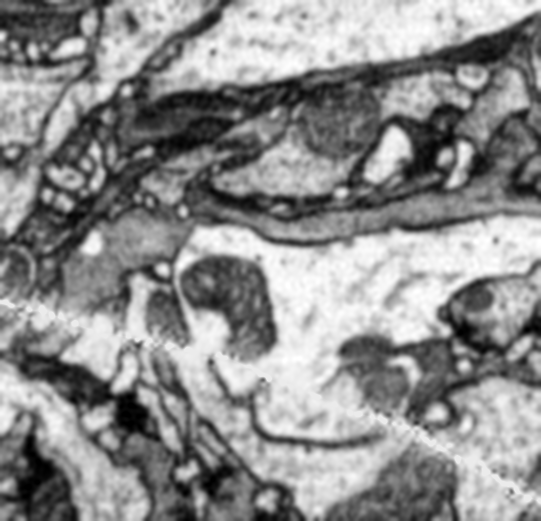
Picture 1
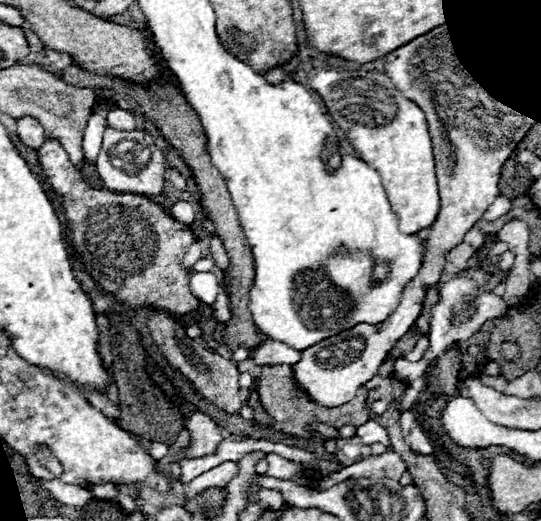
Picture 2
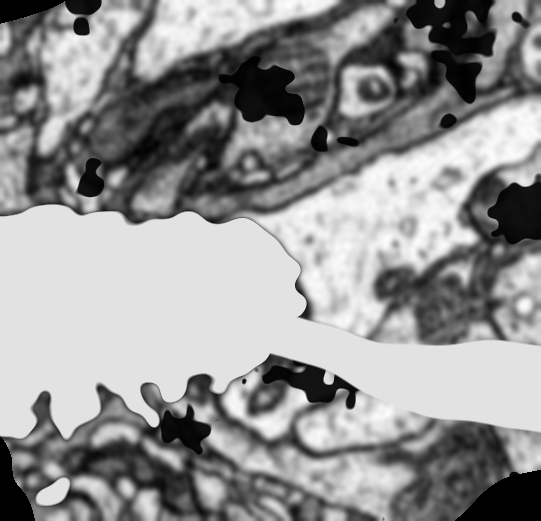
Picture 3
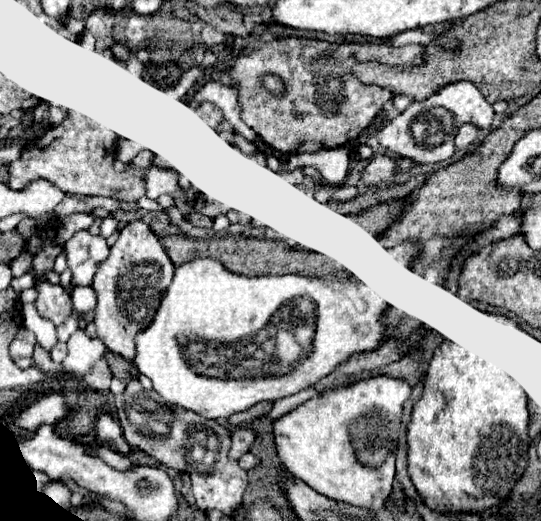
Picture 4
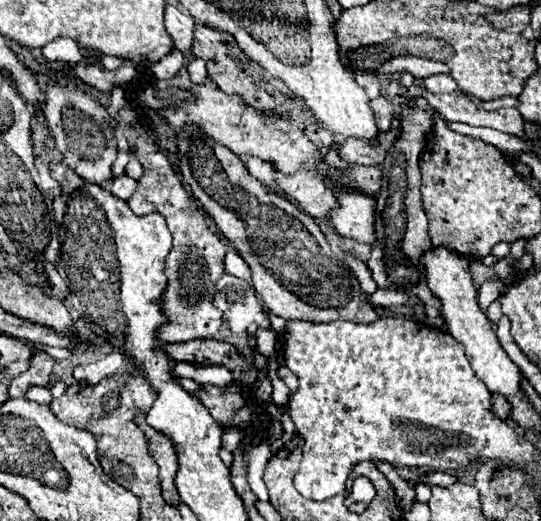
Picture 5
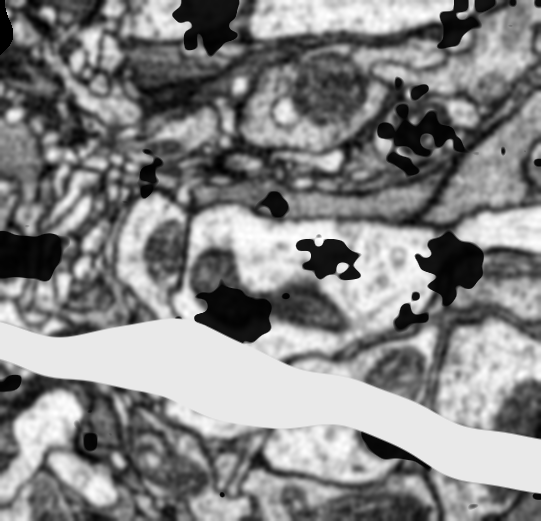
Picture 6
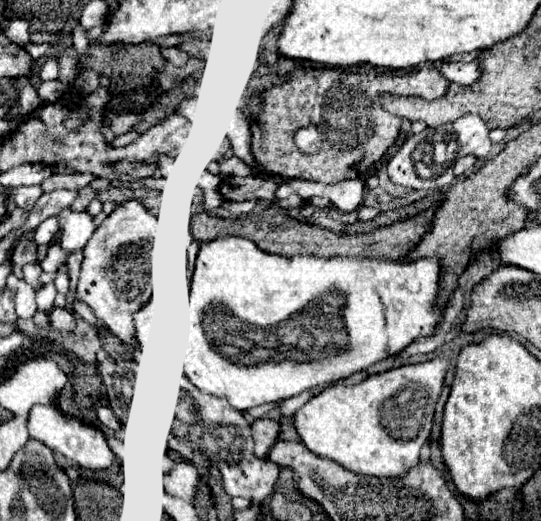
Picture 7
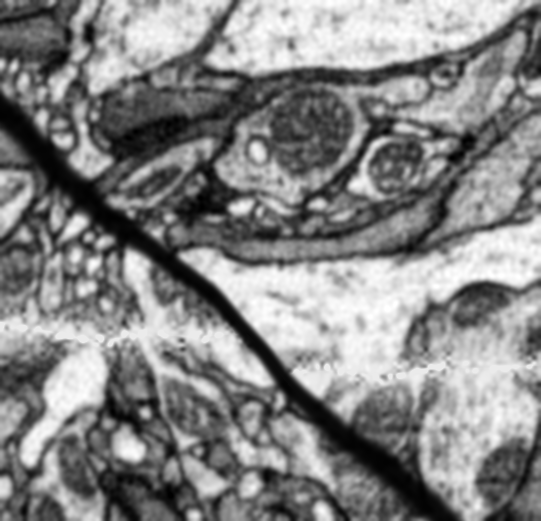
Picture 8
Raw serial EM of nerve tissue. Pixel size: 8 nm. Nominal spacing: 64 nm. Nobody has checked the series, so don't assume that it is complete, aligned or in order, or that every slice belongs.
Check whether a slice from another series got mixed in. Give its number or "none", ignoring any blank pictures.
5

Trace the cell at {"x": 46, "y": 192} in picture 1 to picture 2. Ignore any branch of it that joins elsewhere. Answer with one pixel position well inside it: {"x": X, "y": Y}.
{"x": 270, "y": 498}

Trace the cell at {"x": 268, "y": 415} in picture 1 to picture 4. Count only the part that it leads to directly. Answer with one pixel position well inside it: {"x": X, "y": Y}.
{"x": 345, "y": 446}

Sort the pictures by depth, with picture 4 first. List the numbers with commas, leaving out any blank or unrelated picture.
4, 7, 6, 8, 2, 3, 1

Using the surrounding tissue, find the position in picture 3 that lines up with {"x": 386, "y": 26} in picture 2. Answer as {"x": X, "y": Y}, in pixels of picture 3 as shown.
{"x": 520, "y": 324}

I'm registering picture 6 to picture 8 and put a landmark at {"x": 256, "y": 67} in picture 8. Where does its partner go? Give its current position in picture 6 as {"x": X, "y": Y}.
{"x": 278, "y": 39}

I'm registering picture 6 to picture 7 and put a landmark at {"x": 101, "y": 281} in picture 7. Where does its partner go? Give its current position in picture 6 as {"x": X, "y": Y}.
{"x": 133, "y": 259}

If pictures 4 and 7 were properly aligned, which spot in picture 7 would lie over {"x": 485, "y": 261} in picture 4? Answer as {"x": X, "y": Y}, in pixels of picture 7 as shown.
{"x": 493, "y": 284}

